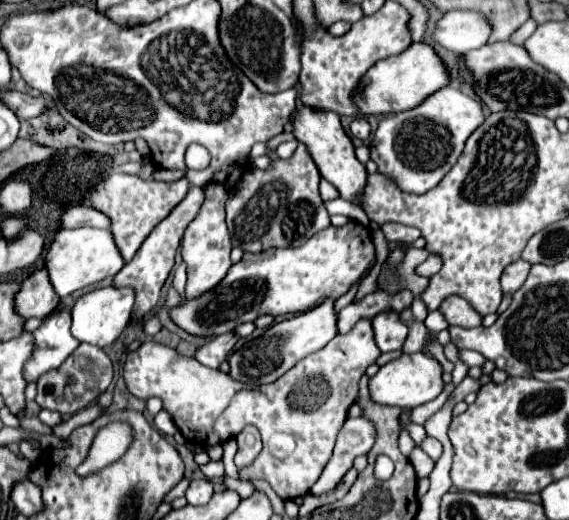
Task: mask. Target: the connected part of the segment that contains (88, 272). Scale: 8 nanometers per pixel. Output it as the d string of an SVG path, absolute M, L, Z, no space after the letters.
M94 227L62 229L56 235L54 243L50 245L50 251L46 255L46 267L50 273L50 283L54 285L56 293L60 297L66 297L78 289L114 277L124 267L124 257L116 247L110 229L94 229Z

